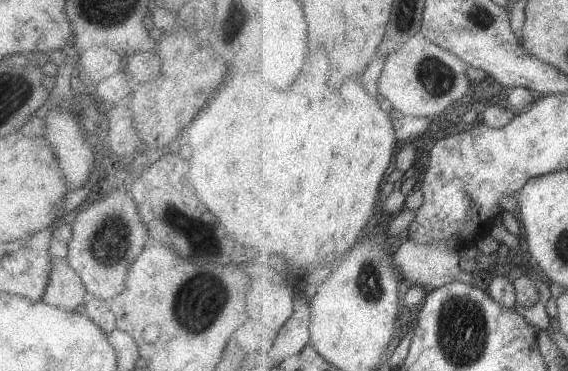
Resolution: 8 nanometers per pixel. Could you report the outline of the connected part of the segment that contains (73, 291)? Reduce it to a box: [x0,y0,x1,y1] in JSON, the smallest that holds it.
[40,257,84,311]

